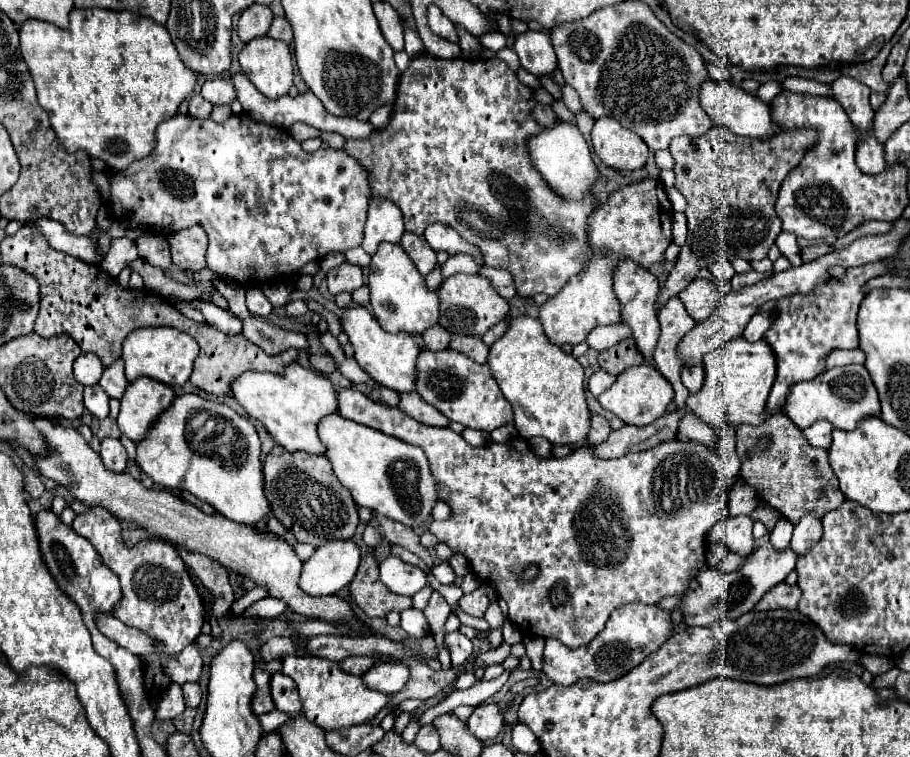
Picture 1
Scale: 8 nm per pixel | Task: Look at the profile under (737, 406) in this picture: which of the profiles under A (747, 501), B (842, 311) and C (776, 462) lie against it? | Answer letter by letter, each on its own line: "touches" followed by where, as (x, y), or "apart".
A: apart
B: touches (775, 372)
C: touches (753, 423)

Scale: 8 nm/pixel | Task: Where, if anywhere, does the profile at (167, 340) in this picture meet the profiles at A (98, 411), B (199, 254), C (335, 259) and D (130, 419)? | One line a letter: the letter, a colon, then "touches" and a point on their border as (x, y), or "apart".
A: apart
B: apart
C: apart
D: touches (154, 379)

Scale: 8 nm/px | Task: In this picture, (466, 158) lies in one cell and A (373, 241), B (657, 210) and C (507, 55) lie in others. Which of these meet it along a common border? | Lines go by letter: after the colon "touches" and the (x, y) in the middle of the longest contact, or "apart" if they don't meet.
A: touches (396, 205)
B: touches (588, 260)
C: touches (506, 63)

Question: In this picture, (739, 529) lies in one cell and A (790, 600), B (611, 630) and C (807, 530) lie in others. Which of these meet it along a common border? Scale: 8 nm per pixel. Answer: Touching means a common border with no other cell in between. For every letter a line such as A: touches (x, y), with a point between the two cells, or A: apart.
A: apart
B: apart
C: apart

